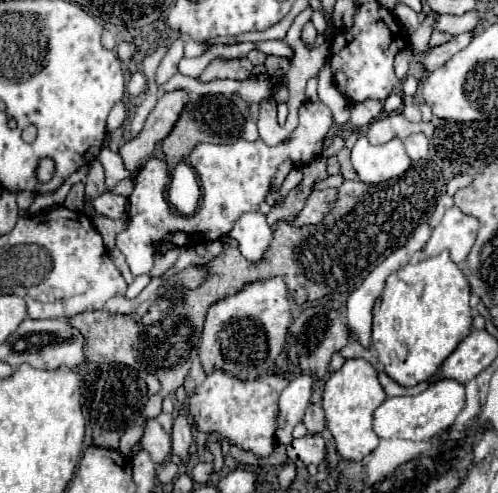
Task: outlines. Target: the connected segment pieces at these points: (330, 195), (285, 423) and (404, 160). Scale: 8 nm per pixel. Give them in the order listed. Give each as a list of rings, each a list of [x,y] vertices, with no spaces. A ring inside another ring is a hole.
[[[328,188],[328,190],[320,190],[320,192],[312,192],[306,200],[304,210],[298,214],[298,218],[294,220],[294,224],[298,226],[308,226],[308,224],[318,224],[322,222],[322,216],[328,212],[330,204],[334,204],[338,190],[336,188]]]
[[[300,374],[282,390],[280,414],[278,414],[278,432],[276,432],[276,438],[280,444],[292,442],[292,430],[298,422],[302,422],[304,412],[310,404],[312,386],[314,386],[314,376]]]
[[[360,136],[352,148],[352,166],[362,182],[380,184],[402,176],[402,172],[410,168],[410,158],[404,150],[402,140],[398,138],[380,146],[372,146],[366,136]]]

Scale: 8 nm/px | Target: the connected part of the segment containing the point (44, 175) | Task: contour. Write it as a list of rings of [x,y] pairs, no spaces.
[[[42,158],[36,168],[38,182],[48,182],[52,176],[54,176],[54,162],[50,158]]]

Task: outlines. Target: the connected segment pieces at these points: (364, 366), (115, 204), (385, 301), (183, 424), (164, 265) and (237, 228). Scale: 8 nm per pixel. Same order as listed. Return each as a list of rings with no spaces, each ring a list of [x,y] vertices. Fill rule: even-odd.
[[[350,358],[344,366],[330,374],[324,386],[322,408],[326,412],[328,430],[336,440],[336,450],[344,460],[362,460],[378,446],[378,436],[372,430],[372,414],[386,400],[378,382],[376,368],[364,358]]]
[[[104,192],[102,196],[92,200],[96,214],[106,218],[124,218],[126,216],[126,198],[114,192]]]
[[[444,250],[438,256],[420,260],[416,264],[406,264],[398,272],[390,274],[386,288],[380,296],[380,302],[374,304],[374,324],[372,324],[372,342],[378,352],[378,360],[384,364],[384,372],[402,386],[416,386],[422,380],[428,380],[436,374],[442,362],[456,350],[456,346],[472,330],[470,314],[470,284],[458,264],[452,262],[450,254]]]
[[[180,414],[174,422],[174,430],[172,430],[172,452],[178,454],[182,458],[184,464],[190,462],[190,444],[192,444],[192,426],[188,422],[188,416]]]
[[[170,246],[162,256],[156,256],[156,266],[154,266],[154,270],[150,272],[150,276],[160,276],[160,274],[164,274],[176,260],[178,260],[178,248],[176,248],[176,246]]]
[[[246,212],[234,222],[228,236],[238,242],[242,256],[246,256],[250,262],[258,262],[262,260],[262,252],[266,252],[266,248],[270,246],[270,240],[258,240],[260,234],[270,234],[266,214]]]

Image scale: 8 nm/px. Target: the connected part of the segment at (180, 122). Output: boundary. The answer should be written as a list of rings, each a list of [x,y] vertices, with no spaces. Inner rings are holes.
[[[204,94],[196,100],[190,100],[182,108],[172,132],[162,140],[166,164],[174,164],[174,160],[186,160],[190,156],[194,144],[200,144],[200,142],[232,144],[234,140],[238,140],[242,136],[242,128],[244,128],[244,116],[240,114],[240,110],[232,102],[232,98],[228,98],[224,94]]]

